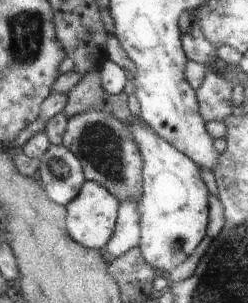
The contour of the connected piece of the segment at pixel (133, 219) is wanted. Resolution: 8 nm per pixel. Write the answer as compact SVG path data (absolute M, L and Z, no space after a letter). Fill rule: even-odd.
M126 201L121 204L118 210L117 225L114 227L114 234L105 246L105 253L112 259L121 257L141 242L141 228L139 227L140 217L136 206L138 202Z

